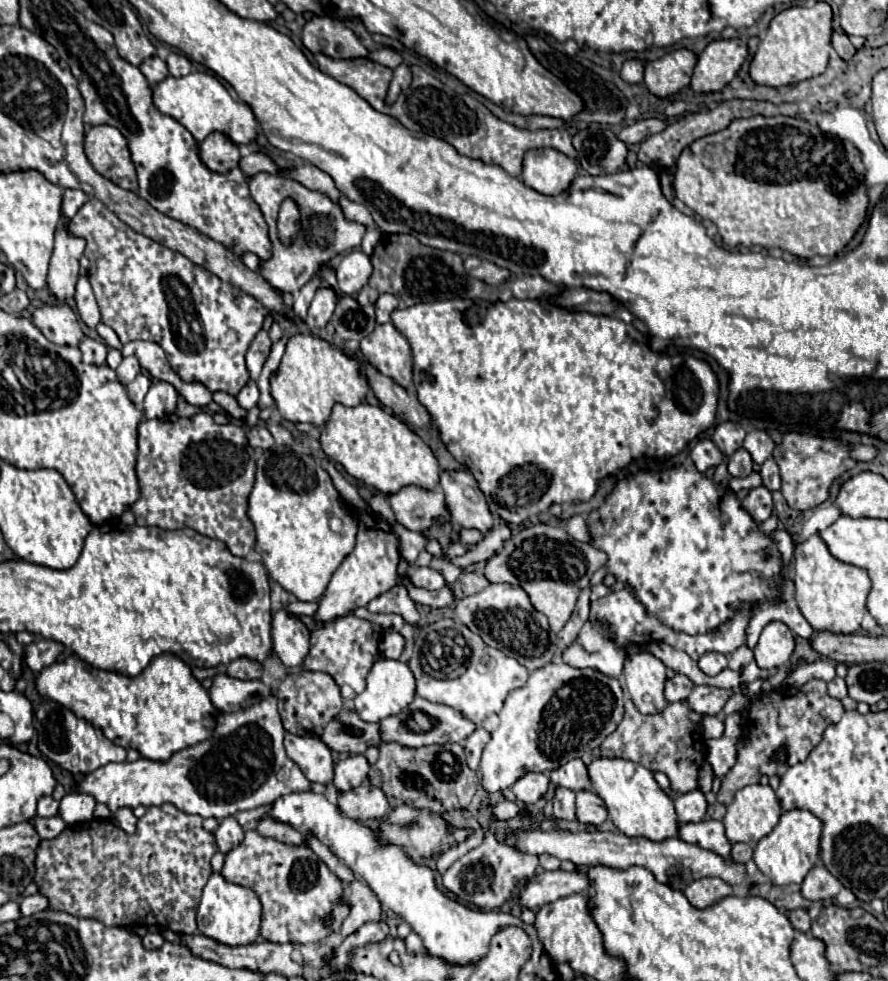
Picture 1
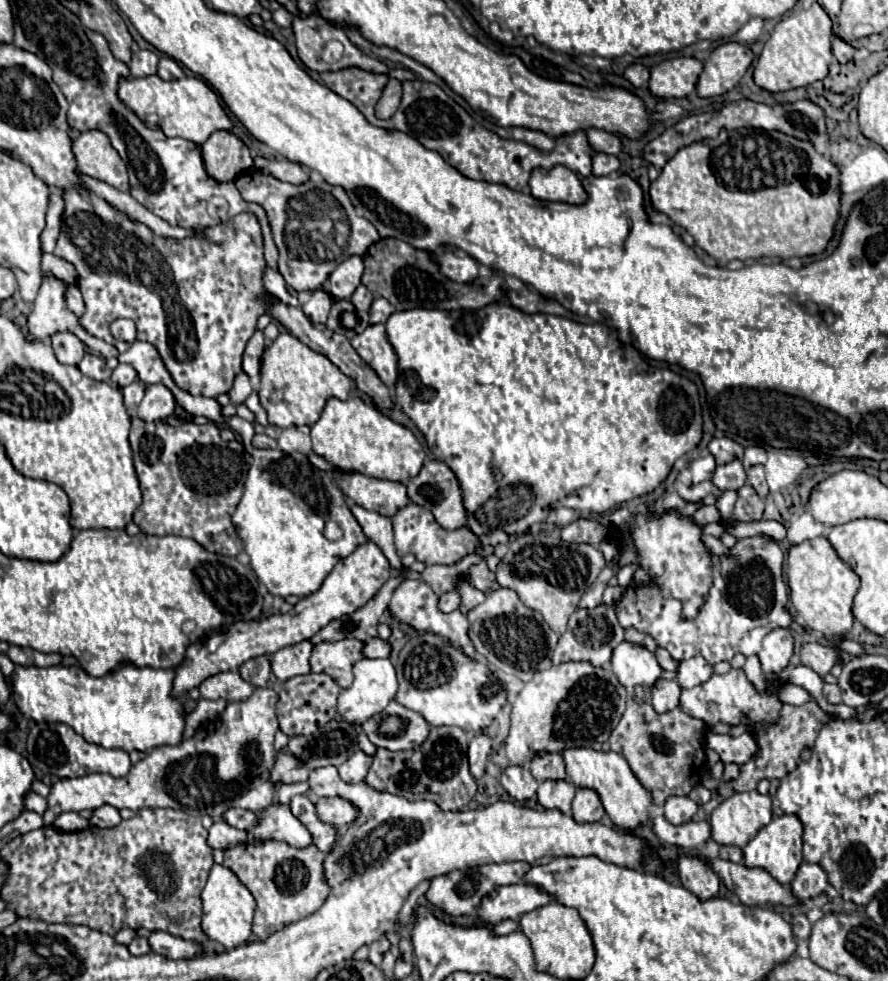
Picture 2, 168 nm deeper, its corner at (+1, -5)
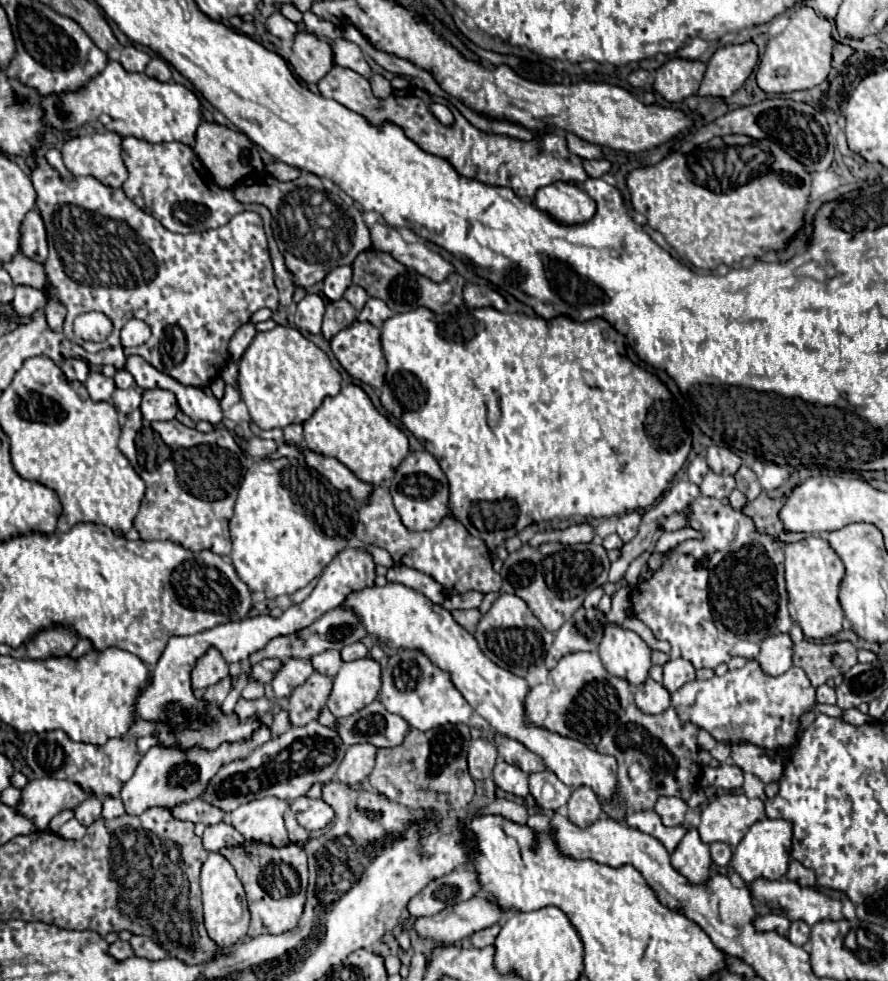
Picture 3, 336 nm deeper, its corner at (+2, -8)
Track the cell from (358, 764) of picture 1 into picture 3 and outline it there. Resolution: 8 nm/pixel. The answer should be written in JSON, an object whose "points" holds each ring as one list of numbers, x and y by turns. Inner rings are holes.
{"points":[[358,743,348,747,344,761,338,767,336,779,342,783,360,783,368,779,374,769,376,747,372,743]]}

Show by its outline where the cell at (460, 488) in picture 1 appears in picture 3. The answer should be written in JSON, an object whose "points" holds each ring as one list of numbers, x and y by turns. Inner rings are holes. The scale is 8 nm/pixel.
{"points":[[412,451,394,473,390,483,390,495,402,523,410,531,434,529,442,517,448,513,448,481,438,465,438,461,428,451]]}

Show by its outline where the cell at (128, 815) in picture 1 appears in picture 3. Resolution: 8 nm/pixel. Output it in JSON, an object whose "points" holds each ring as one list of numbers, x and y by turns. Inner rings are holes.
{"points":[[90,797,84,799,76,809,74,809,74,817,84,825,92,825,96,819,100,819,100,811,102,811,102,801,98,797]]}

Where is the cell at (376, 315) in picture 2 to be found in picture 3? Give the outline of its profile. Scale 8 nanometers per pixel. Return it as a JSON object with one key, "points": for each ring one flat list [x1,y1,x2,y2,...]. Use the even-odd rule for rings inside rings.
{"points":[[370,297,364,305,364,309,358,315,358,321,368,321,374,327,382,327,382,323,392,315,392,311,386,307,386,303,382,303,382,299,374,299]]}

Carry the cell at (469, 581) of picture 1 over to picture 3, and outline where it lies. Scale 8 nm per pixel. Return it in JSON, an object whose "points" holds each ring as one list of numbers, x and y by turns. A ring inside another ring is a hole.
{"points":[[468,609,468,611,452,611,452,617,458,625,462,625,466,631,474,633,474,627,478,625,480,611,478,609]]}

